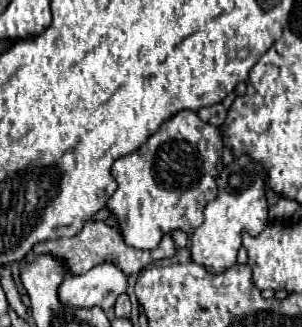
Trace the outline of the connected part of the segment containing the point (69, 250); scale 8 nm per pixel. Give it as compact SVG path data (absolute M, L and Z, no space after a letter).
M87 221L87 223L83 225L83 229L81 229L77 235L37 243L37 245L33 247L33 253L35 253L35 255L39 255L39 253L51 253L51 255L63 259L63 261L69 265L69 273L71 273L71 275L87 273L91 267L101 265L101 263L113 263L113 265L119 267L125 275L133 275L133 273L139 273L143 267L147 267L147 265L153 263L153 261L161 261L161 259L173 257L173 255L175 255L175 243L173 243L171 235L165 235L155 251L141 251L141 249L127 247L127 245L123 243L121 233L119 233L117 227L109 227L109 225L105 225L103 221Z

